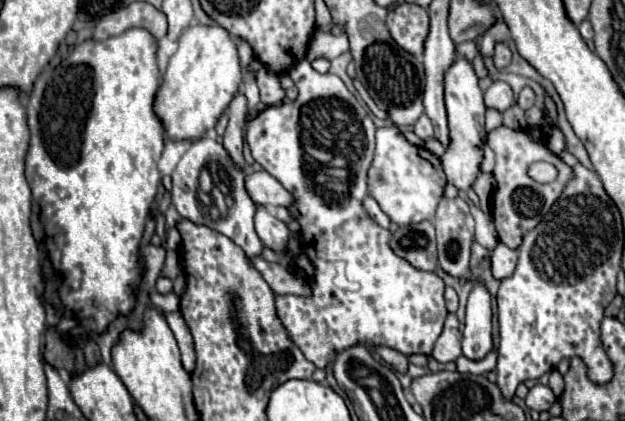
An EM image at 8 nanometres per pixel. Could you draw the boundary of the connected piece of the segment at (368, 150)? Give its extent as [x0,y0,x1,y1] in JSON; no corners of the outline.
[245,59,447,369]

